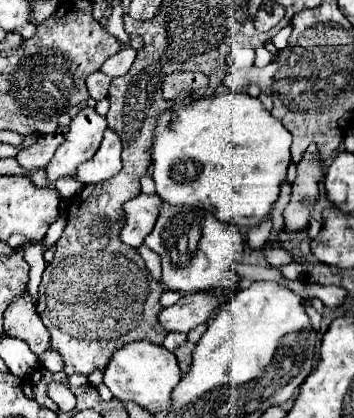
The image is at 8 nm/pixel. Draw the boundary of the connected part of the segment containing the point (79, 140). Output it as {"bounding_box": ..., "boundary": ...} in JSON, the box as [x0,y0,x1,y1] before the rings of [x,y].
{"bounding_box":[46,108,106,184],"boundary":[[[82,108],[72,118],[66,140],[56,150],[52,162],[46,166],[50,184],[64,176],[76,176],[76,168],[96,154],[106,128],[104,116],[100,116],[94,108]]]}

